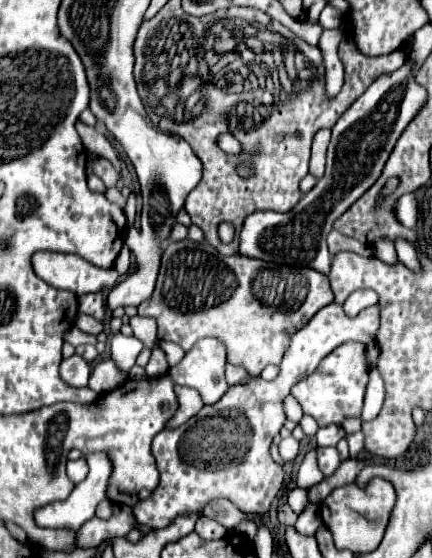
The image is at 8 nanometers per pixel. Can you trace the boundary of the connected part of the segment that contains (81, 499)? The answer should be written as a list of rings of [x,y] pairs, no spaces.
[[[97,453],[97,457],[87,457],[87,465],[89,465],[87,479],[81,481],[79,485],[75,485],[75,489],[71,491],[71,495],[65,501],[55,501],[55,503],[49,503],[49,505],[37,509],[35,511],[35,521],[45,523],[43,527],[75,531],[75,529],[79,529],[85,521],[89,521],[95,515],[95,507],[99,505],[99,501],[105,499],[107,479],[111,475],[111,463],[109,463],[109,459],[107,459],[105,453]]]

